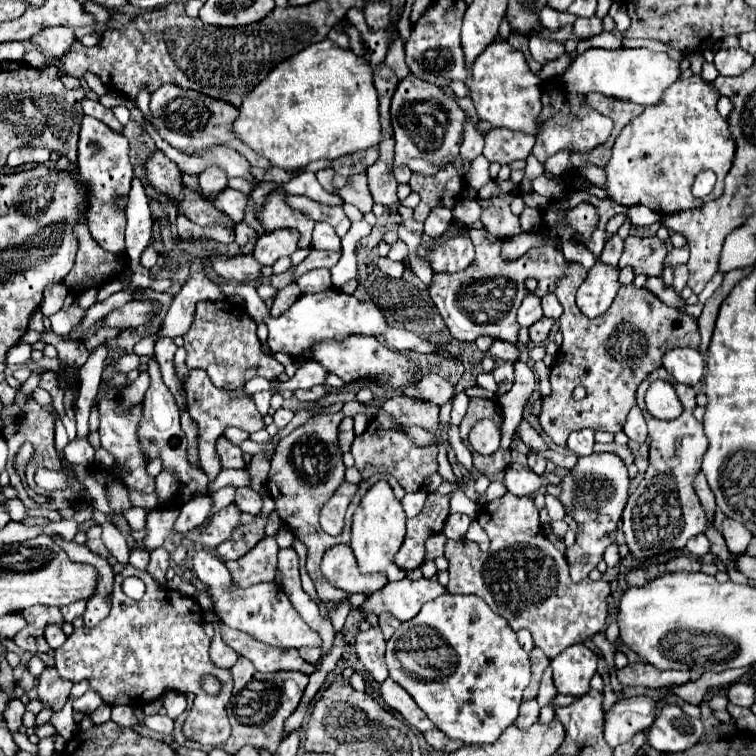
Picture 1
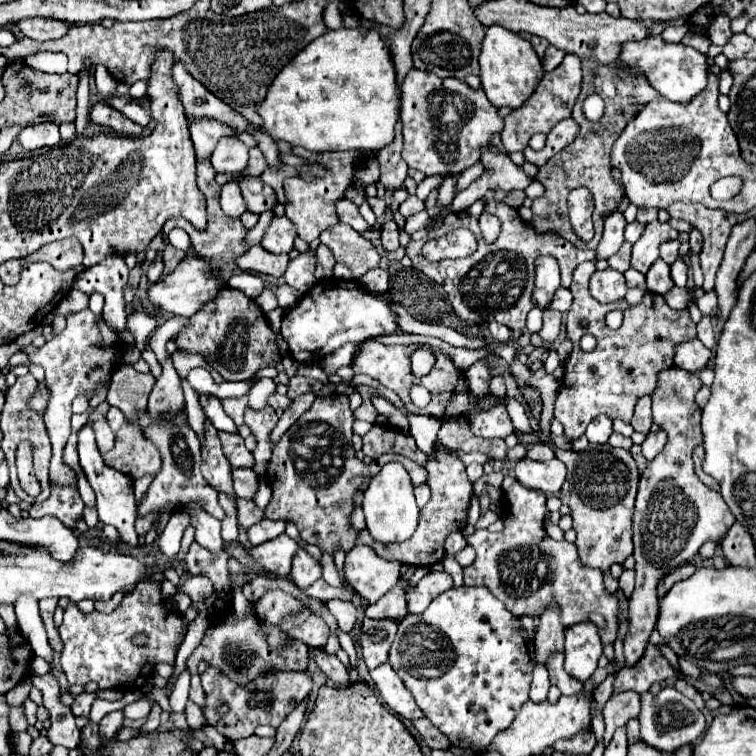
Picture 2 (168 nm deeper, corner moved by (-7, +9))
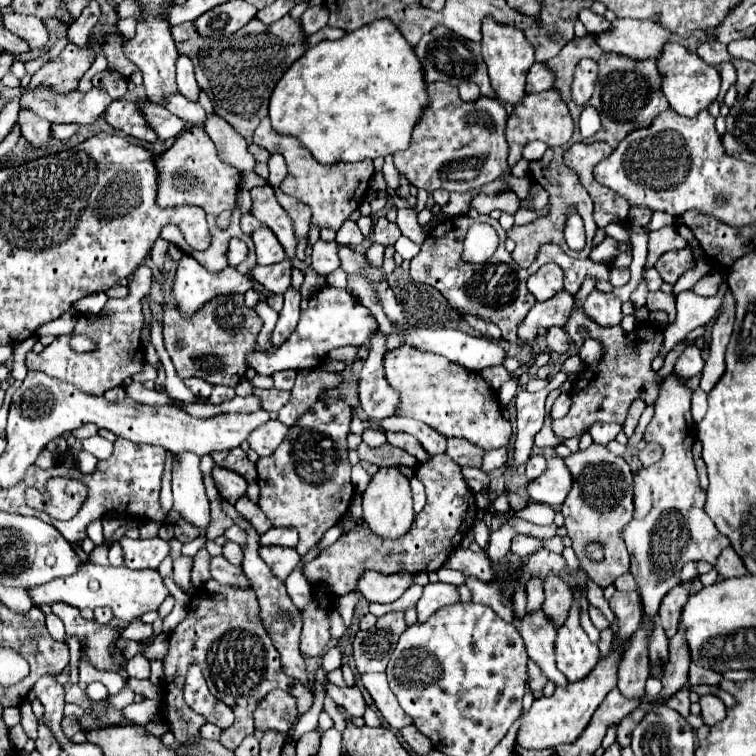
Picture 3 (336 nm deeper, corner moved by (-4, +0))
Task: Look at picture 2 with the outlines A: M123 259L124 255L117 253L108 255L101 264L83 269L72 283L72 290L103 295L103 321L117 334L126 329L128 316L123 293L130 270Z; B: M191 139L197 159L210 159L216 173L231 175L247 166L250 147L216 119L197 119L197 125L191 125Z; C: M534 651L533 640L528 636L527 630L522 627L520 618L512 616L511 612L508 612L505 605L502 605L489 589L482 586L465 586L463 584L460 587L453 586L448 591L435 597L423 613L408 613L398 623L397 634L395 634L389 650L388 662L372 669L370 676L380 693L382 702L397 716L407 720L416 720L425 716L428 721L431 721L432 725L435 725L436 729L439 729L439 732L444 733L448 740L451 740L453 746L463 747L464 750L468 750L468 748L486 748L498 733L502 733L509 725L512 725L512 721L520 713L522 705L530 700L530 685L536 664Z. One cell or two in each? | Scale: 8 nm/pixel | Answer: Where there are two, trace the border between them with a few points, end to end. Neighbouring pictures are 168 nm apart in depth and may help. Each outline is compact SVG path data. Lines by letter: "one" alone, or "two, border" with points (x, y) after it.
A: one
B: two, border (237, 138), (223, 137), (214, 147), (210, 158)
C: two, border (388, 661), (406, 688), (424, 715)

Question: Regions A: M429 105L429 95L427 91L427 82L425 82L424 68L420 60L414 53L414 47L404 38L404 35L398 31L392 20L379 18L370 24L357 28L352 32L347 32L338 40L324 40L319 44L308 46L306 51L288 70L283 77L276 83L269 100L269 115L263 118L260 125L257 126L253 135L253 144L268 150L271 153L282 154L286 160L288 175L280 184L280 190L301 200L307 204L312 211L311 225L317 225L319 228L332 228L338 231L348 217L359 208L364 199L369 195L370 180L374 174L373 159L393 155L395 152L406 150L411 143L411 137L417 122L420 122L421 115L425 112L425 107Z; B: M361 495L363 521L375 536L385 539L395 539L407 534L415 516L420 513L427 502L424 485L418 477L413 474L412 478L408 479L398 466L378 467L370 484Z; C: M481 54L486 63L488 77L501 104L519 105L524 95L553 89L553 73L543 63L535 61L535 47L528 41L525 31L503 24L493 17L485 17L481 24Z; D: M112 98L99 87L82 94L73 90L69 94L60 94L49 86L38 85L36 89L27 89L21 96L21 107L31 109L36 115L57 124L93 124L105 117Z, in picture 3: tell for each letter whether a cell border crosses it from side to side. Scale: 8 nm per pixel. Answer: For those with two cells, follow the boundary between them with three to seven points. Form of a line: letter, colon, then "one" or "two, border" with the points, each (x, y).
A: two, border (269, 116), (270, 124), (278, 132), (291, 134), (324, 164), (372, 159)
B: two, border (410, 479), (412, 509), (417, 514)
C: two, border (535, 61), (527, 71), (524, 86), (526, 94)
D: one

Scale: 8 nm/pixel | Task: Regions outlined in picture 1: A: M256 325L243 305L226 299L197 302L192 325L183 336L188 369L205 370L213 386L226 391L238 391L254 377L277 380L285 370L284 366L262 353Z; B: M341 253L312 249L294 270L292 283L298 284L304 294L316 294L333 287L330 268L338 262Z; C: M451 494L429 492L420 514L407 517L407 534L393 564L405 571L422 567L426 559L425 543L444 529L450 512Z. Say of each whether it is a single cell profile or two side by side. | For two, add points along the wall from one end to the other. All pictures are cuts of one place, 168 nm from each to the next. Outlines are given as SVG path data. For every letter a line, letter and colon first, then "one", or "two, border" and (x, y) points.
A: one
B: two, border (329, 269), (327, 267), (316, 267), (304, 273), (295, 283)
C: one

